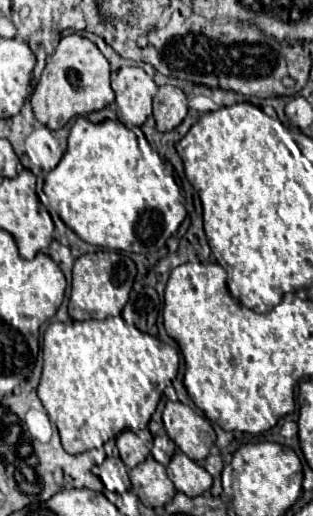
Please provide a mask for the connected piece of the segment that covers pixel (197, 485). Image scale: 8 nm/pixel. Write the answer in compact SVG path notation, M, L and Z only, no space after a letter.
M177 452L167 466L167 474L175 488L191 498L201 496L211 488L211 476L205 468L195 464L191 458L187 458L183 452Z

